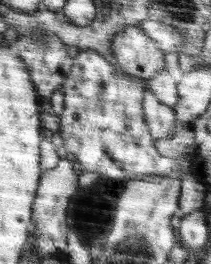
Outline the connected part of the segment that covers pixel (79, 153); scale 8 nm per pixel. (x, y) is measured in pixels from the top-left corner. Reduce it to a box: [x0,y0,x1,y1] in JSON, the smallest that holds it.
[58,50,194,180]

